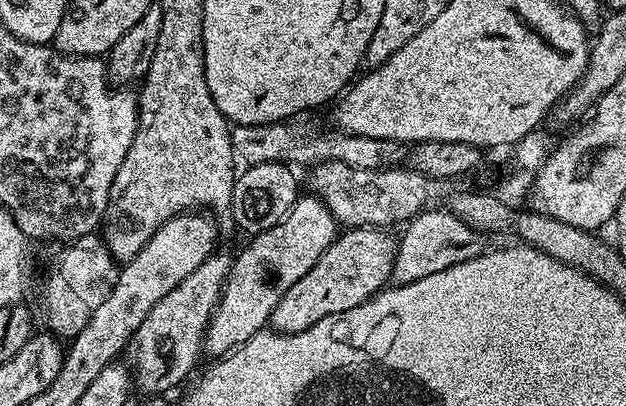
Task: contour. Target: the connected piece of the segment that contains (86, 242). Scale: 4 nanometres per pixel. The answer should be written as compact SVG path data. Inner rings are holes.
M98 235L84 236L70 241L53 260L43 284L43 300L54 335L72 340L87 326L91 314L106 300L117 280L119 266Z

